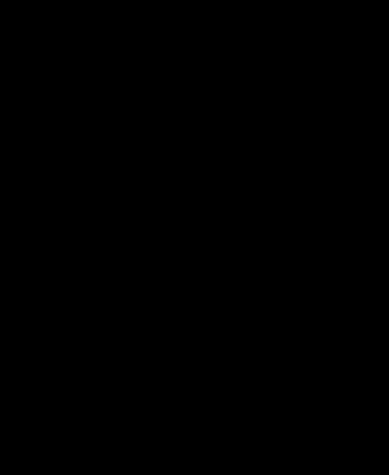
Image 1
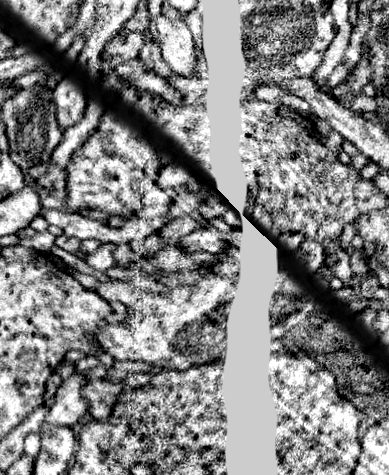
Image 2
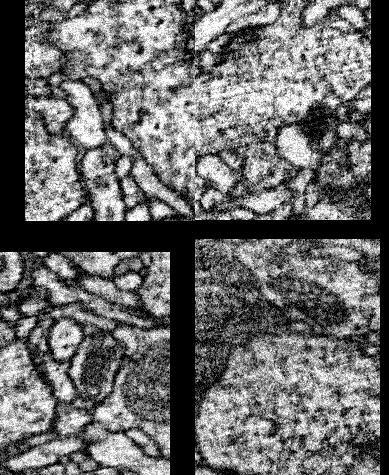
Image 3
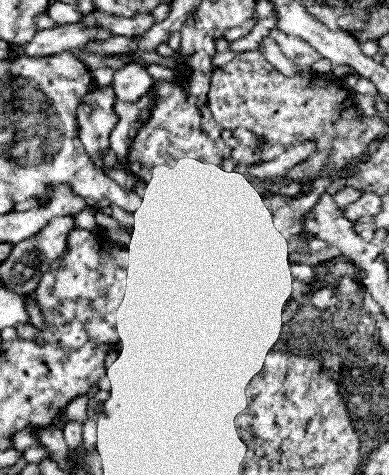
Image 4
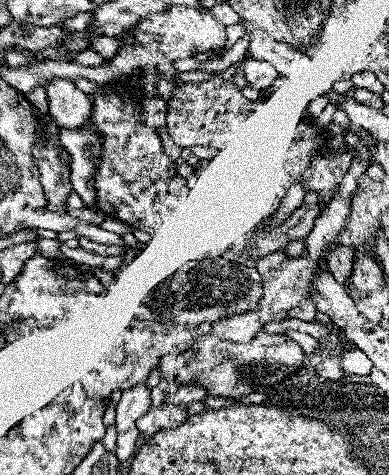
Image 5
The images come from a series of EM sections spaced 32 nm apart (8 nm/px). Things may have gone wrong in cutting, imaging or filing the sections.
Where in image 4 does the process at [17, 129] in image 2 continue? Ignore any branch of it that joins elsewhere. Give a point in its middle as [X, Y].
[96, 121]

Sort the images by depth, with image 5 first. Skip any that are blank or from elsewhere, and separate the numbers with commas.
5, 4, 3, 2

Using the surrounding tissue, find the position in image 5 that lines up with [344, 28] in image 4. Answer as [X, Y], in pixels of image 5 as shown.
[303, 49]

